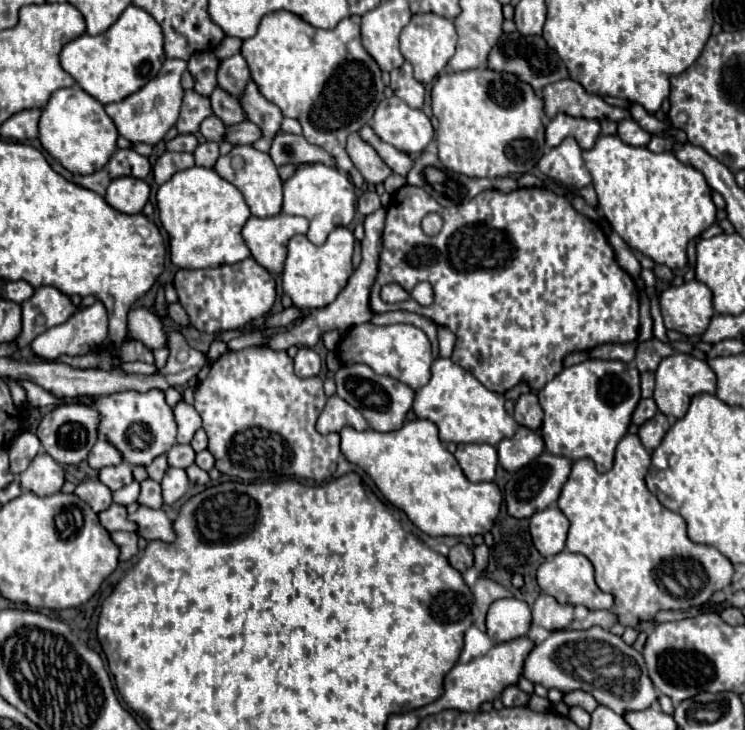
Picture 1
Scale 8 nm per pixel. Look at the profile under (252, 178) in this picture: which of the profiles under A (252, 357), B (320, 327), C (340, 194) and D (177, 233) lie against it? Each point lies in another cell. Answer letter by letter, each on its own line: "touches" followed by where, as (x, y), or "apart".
A: apart
B: apart
C: touches (282, 195)
D: touches (236, 188)

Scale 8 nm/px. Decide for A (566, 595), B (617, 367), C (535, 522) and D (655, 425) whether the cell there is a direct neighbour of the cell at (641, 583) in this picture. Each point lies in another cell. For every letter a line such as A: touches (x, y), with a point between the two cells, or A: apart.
A: touches (593, 574)
B: touches (595, 464)
C: touches (568, 522)
D: touches (643, 444)

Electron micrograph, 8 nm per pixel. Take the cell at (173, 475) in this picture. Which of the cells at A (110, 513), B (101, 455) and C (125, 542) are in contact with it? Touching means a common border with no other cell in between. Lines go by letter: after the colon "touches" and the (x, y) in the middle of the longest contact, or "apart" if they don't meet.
A: apart
B: apart
C: apart

